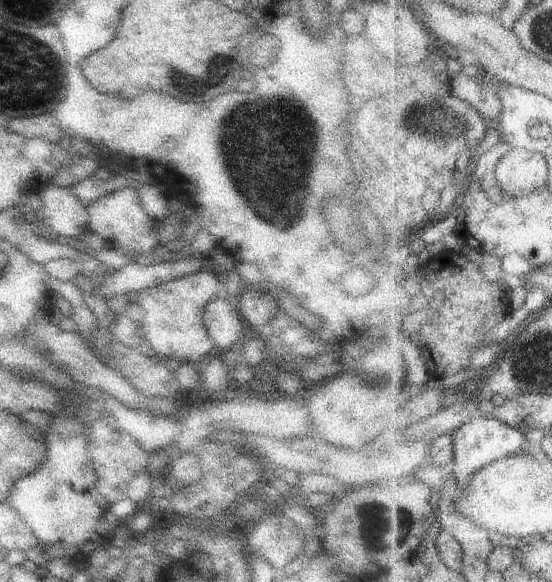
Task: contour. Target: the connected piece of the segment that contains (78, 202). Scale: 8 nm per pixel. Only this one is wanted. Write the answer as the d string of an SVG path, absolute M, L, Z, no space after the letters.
M49 184L38 193L40 218L56 236L77 238L88 228L88 210L72 186Z

